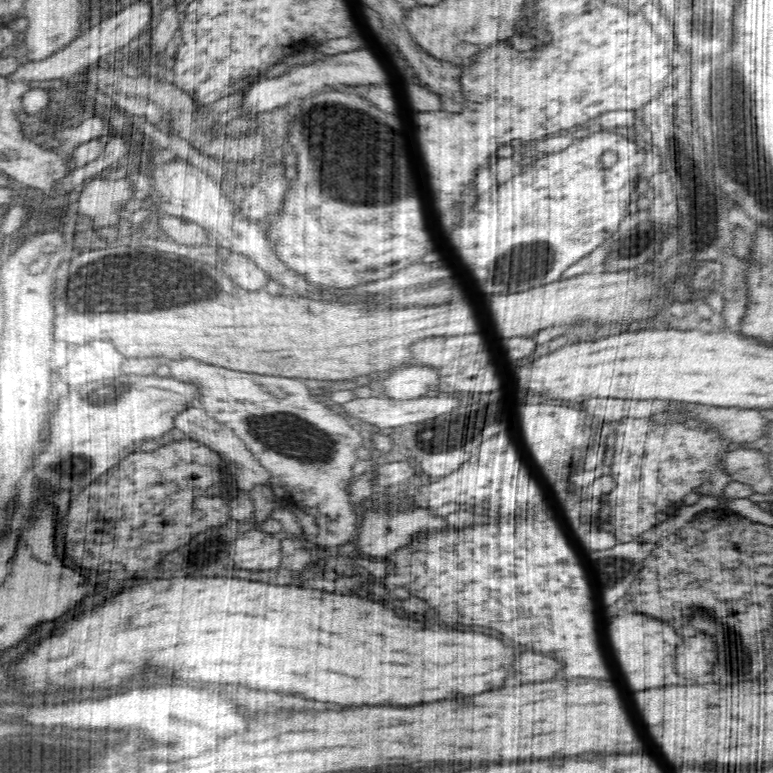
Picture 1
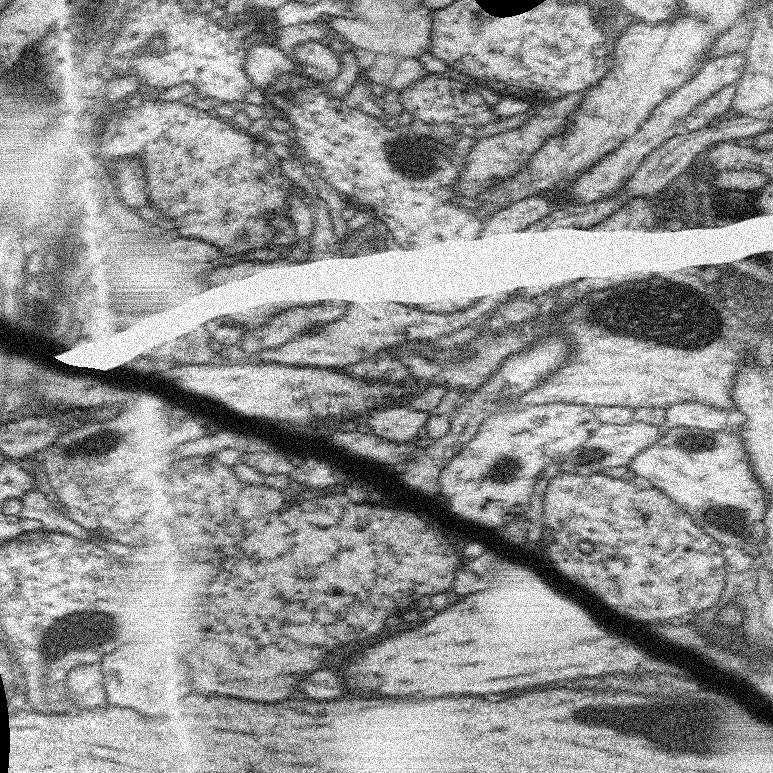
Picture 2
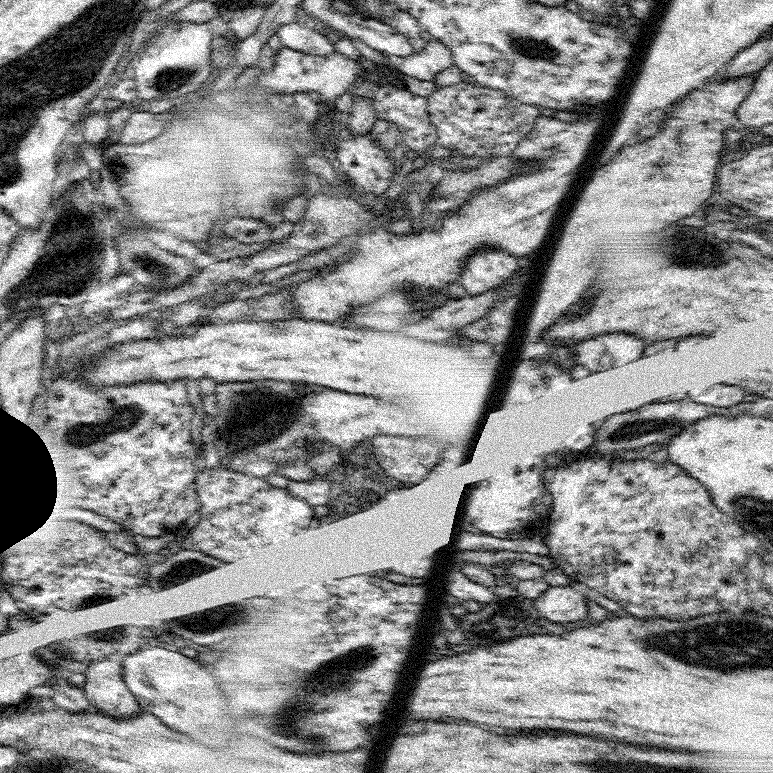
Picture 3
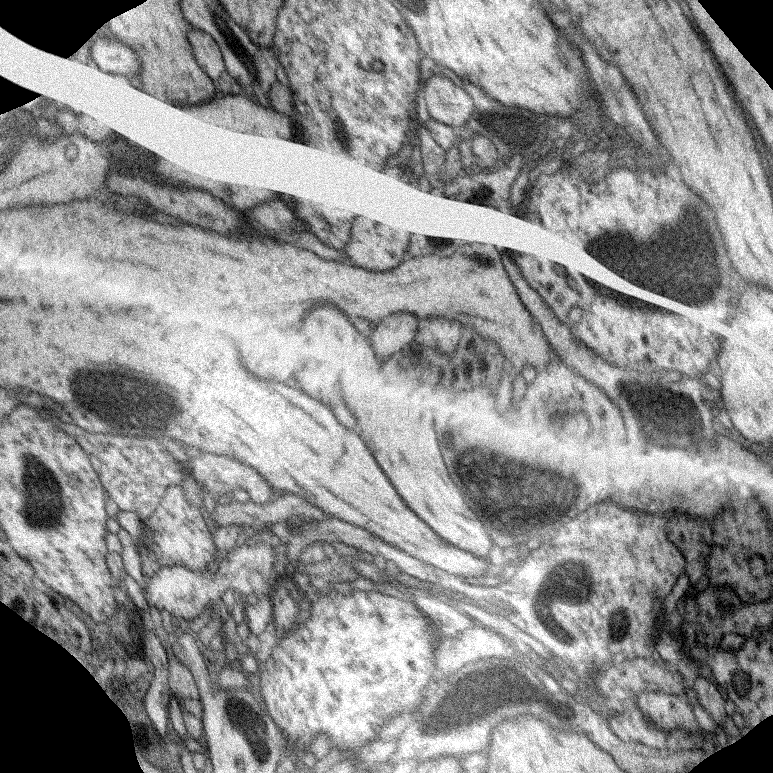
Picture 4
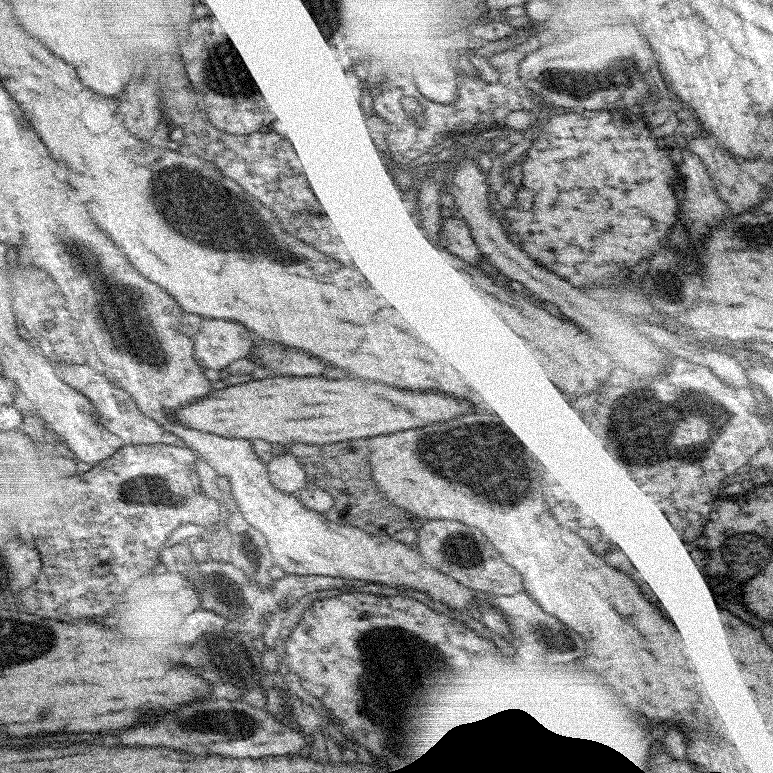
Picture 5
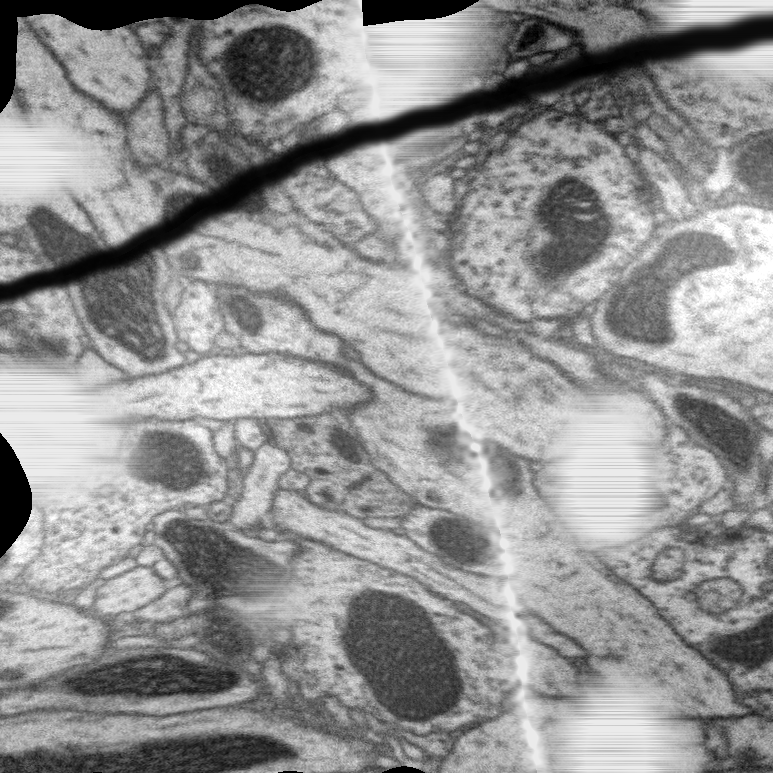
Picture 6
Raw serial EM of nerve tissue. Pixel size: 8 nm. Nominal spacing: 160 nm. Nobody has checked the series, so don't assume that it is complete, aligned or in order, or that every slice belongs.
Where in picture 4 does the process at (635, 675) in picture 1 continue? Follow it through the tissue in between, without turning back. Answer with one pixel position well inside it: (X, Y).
(759, 376)

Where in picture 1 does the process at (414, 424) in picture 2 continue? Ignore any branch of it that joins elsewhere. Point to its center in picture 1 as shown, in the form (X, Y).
(407, 384)

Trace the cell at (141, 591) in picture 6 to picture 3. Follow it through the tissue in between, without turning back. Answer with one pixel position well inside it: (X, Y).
(560, 604)

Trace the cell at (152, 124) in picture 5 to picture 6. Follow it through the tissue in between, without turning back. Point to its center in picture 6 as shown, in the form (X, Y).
(146, 131)

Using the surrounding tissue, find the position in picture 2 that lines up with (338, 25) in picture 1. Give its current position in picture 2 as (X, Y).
(433, 35)

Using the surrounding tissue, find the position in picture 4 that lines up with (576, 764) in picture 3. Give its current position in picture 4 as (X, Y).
(575, 4)

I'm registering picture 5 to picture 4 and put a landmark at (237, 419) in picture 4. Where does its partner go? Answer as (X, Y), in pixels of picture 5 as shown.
(287, 275)

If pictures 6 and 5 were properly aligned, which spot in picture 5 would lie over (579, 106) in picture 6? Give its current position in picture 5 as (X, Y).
(607, 109)

